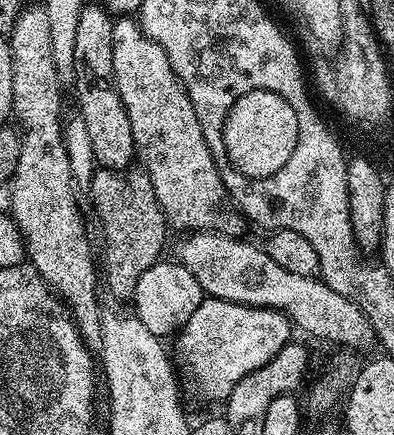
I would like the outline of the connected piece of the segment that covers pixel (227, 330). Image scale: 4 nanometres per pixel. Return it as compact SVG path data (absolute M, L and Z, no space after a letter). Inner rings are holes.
M204 297L200 306L174 339L173 362L182 381L207 402L226 403L227 397L261 364L269 364L281 348L292 341L293 323L286 314L273 308L242 306L229 300Z

